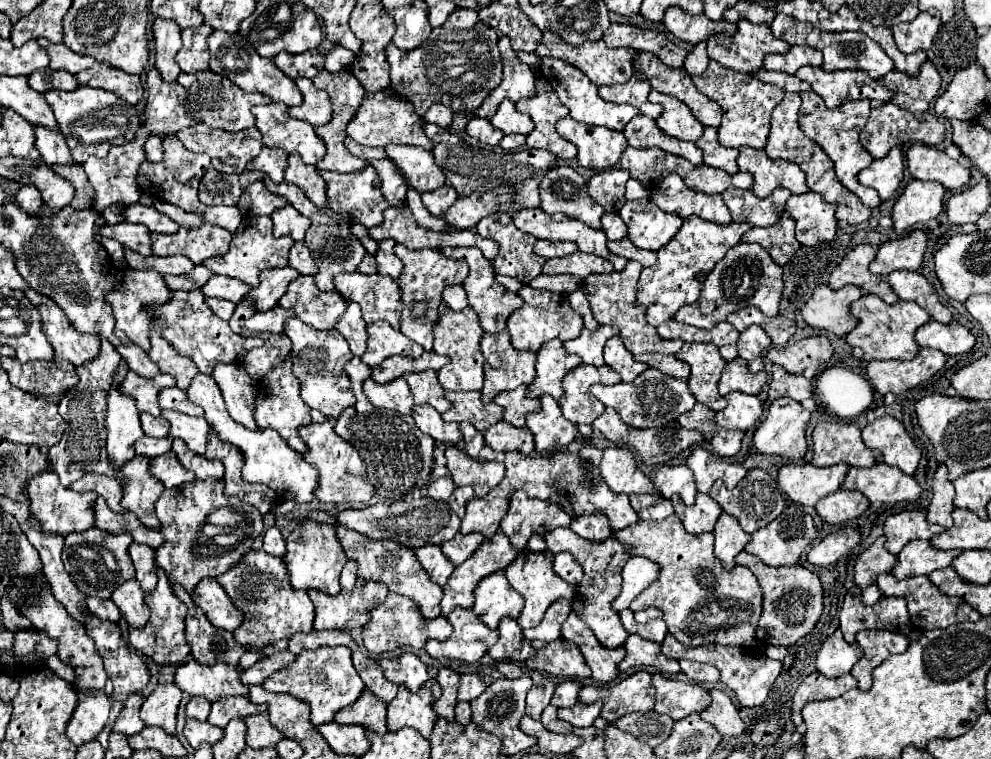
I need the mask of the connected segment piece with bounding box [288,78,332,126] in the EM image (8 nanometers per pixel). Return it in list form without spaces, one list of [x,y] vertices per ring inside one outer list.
[[[298,78],[296,80],[296,86],[300,88],[300,92],[304,96],[304,102],[300,106],[290,108],[288,114],[292,118],[306,120],[312,126],[326,124],[332,118],[330,116],[330,98],[328,98],[328,94],[324,90],[316,88],[312,84],[312,80],[308,80],[308,78]]]

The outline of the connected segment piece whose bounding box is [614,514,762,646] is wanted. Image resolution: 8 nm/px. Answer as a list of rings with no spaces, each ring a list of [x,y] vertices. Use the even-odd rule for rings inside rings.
[[[672,514],[660,522],[636,522],[614,538],[622,542],[630,556],[644,556],[660,566],[658,578],[632,600],[632,610],[658,606],[664,612],[668,632],[682,644],[724,644],[724,646],[752,646],[756,642],[758,618],[762,612],[762,590],[756,576],[746,566],[724,570],[714,556],[712,534],[688,534],[680,520]]]

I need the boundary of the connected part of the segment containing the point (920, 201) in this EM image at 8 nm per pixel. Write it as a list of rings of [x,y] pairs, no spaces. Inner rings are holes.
[[[912,180],[894,204],[894,230],[902,234],[918,222],[928,222],[936,218],[942,212],[944,194],[946,190],[944,186],[940,186],[940,182]]]

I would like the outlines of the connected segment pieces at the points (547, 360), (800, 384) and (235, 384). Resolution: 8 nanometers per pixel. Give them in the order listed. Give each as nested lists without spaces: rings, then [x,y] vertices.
[[[556,338],[546,342],[538,352],[536,378],[532,386],[528,386],[528,396],[540,398],[542,394],[550,394],[552,398],[560,400],[564,394],[562,378],[566,376],[566,372],[570,372],[580,364],[582,364],[582,358],[576,354],[568,354],[562,346],[562,340]]]
[[[774,366],[772,368],[772,382],[770,382],[770,388],[768,388],[768,398],[770,400],[776,400],[776,398],[782,398],[782,396],[788,396],[792,400],[806,400],[810,398],[814,392],[814,386],[810,380],[806,380],[804,376],[794,376],[794,374],[788,374],[784,368],[780,366]]]
[[[218,364],[214,368],[214,380],[224,394],[226,410],[230,412],[232,420],[240,422],[250,430],[258,430],[256,420],[252,418],[256,388],[254,380],[248,376],[242,364]]]

